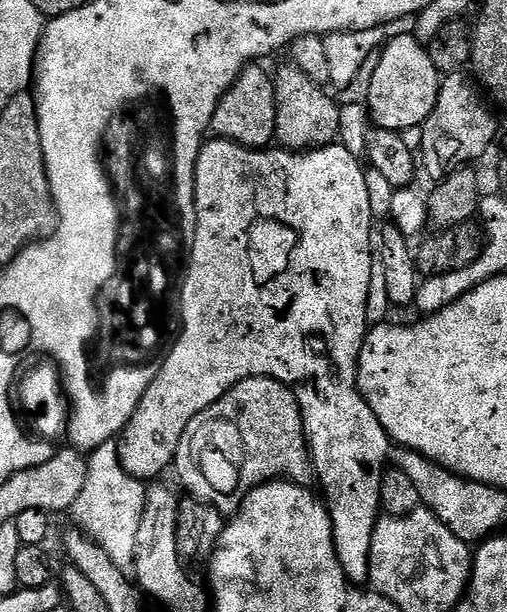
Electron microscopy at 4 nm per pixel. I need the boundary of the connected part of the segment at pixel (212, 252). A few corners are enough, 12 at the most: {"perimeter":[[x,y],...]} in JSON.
{"perimeter":[[208,138],[183,328],[123,434],[155,481],[293,385],[348,584],[391,438],[359,392],[373,218],[346,149]]}

